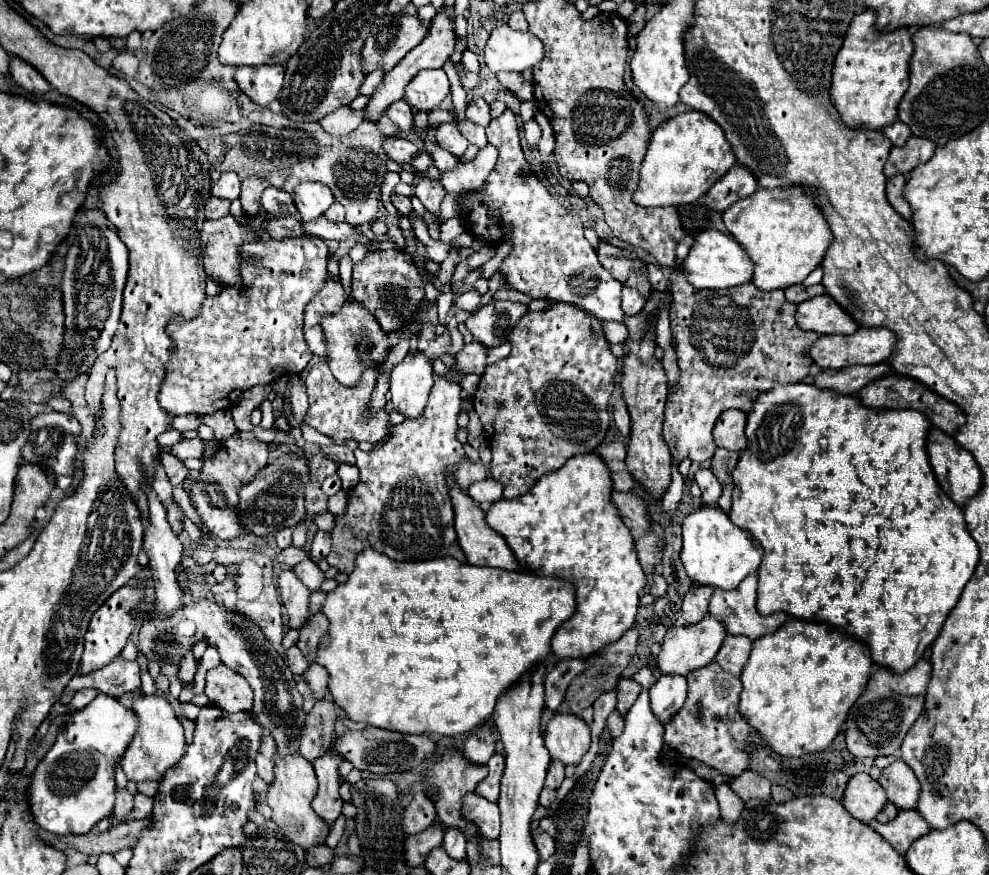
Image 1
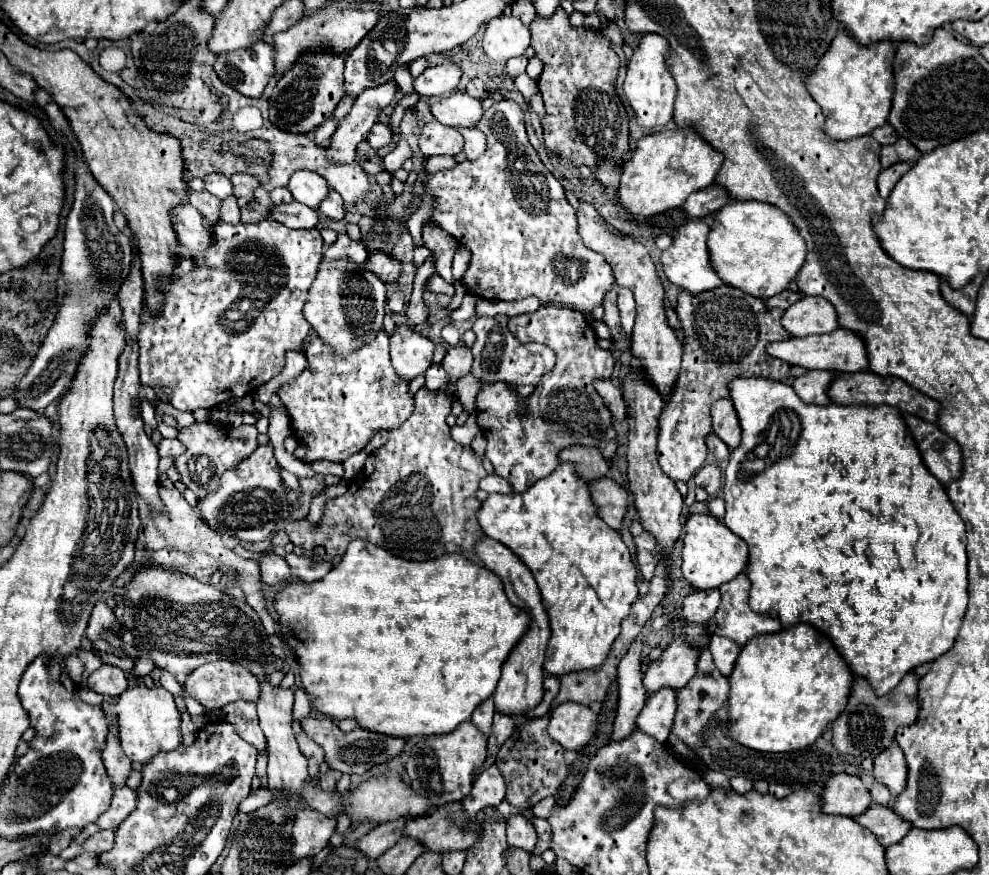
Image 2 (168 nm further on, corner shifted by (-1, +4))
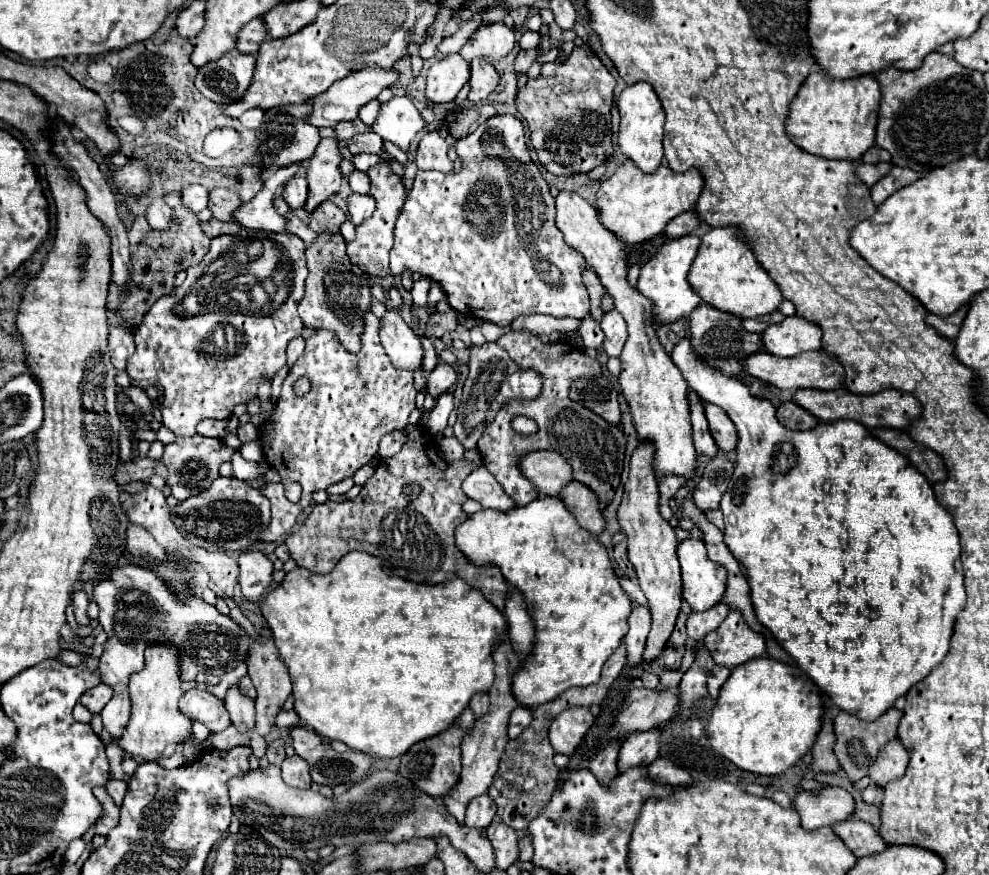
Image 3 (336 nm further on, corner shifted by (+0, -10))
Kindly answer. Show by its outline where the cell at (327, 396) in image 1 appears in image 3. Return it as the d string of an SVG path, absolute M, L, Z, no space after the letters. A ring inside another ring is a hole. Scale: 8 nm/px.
M371 311L363 313L363 323L365 331L357 353L349 353L333 331L313 331L303 355L283 381L281 395L271 413L273 433L265 435L265 429L259 427L259 441L267 463L279 473L281 481L297 481L303 487L299 503L291 503L285 497L281 481L267 483L261 489L271 501L271 523L265 527L263 535L259 535L263 543L281 541L297 523L301 511L311 503L313 491L353 477L357 469L377 455L383 435L407 427L417 395L413 373L391 367L391 359L387 359L379 343L379 319ZM299 375L309 375L311 379L311 393L305 397L293 395L293 383Z

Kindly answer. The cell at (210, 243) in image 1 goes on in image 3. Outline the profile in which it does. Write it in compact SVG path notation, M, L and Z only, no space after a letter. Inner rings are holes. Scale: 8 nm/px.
M153 199L145 211L145 219L151 225L151 229L165 231L171 227L171 207L163 199Z

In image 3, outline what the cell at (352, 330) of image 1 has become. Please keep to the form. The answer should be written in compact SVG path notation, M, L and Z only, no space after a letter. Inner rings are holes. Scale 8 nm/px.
M319 233L319 237L307 245L307 281L305 295L299 301L299 315L309 329L329 329L337 333L339 341L347 347L347 351L359 351L363 321L361 313L369 311L371 293L369 283L363 277L359 267L349 263L345 255L345 239L341 233Z

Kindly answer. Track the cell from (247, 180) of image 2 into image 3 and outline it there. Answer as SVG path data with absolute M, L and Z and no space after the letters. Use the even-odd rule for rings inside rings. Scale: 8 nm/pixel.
M211 189L209 191L209 211L219 221L231 221L231 213L241 205L235 191L229 189Z

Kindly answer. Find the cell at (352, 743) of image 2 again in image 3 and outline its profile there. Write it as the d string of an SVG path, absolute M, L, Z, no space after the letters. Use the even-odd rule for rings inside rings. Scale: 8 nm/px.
M299 725L299 727L291 727L291 733L293 737L293 747L295 747L295 753L307 761L309 765L309 773L311 773L311 779L317 783L317 785L329 785L329 787L335 787L339 783L343 785L351 785L351 783L357 783L359 779L363 779L369 771L369 767L373 765L373 757L365 755L365 753L359 753L359 751L345 751L345 753L337 753L331 749L329 741L321 739L313 729L305 727L305 725Z

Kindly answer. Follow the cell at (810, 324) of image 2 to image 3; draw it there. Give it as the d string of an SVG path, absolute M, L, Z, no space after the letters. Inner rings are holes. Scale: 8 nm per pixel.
M797 315L785 317L781 323L767 327L761 333L763 349L775 357L793 357L805 351L819 351L821 329Z

